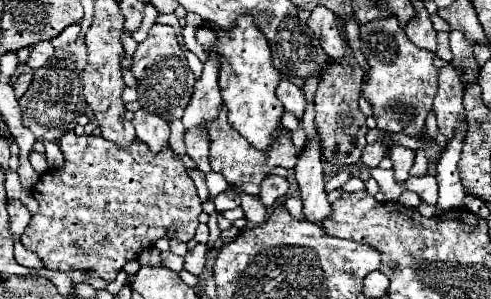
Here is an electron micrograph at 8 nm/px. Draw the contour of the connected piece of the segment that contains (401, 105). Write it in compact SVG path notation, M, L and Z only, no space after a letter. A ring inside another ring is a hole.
M395 16L361 24L359 32L361 52L369 64L361 94L373 106L377 128L385 132L403 132L407 136L419 136L425 126L425 118L433 108L433 98L437 94L439 70L433 66L435 54L417 48L405 36Z

